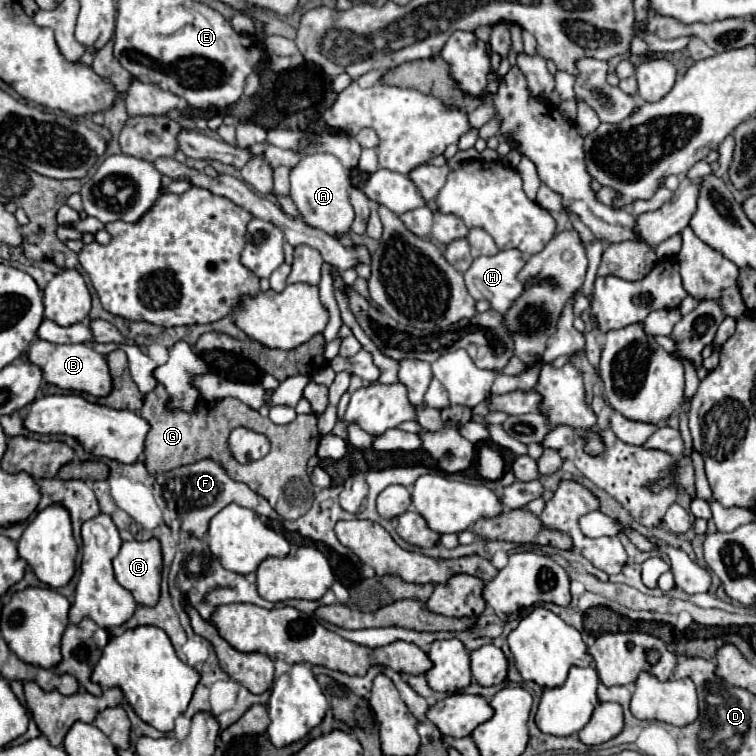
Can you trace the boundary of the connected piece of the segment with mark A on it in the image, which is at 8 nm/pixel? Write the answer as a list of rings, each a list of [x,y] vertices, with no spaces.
[[[315,152],[301,158],[299,166],[291,170],[291,198],[303,214],[303,222],[313,228],[321,228],[331,236],[345,234],[353,222],[353,206],[349,202],[349,170],[327,152]]]

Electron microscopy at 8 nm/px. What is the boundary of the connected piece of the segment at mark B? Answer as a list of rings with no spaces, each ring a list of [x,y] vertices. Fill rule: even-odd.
[[[37,340],[29,346],[29,360],[43,370],[43,378],[63,390],[87,392],[91,396],[107,396],[111,392],[111,376],[105,356],[97,354],[91,344],[51,344]]]

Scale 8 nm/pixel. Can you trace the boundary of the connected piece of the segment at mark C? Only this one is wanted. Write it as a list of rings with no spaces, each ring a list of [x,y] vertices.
[[[157,538],[123,542],[113,560],[117,582],[127,588],[139,604],[155,606],[161,588],[161,546]]]

